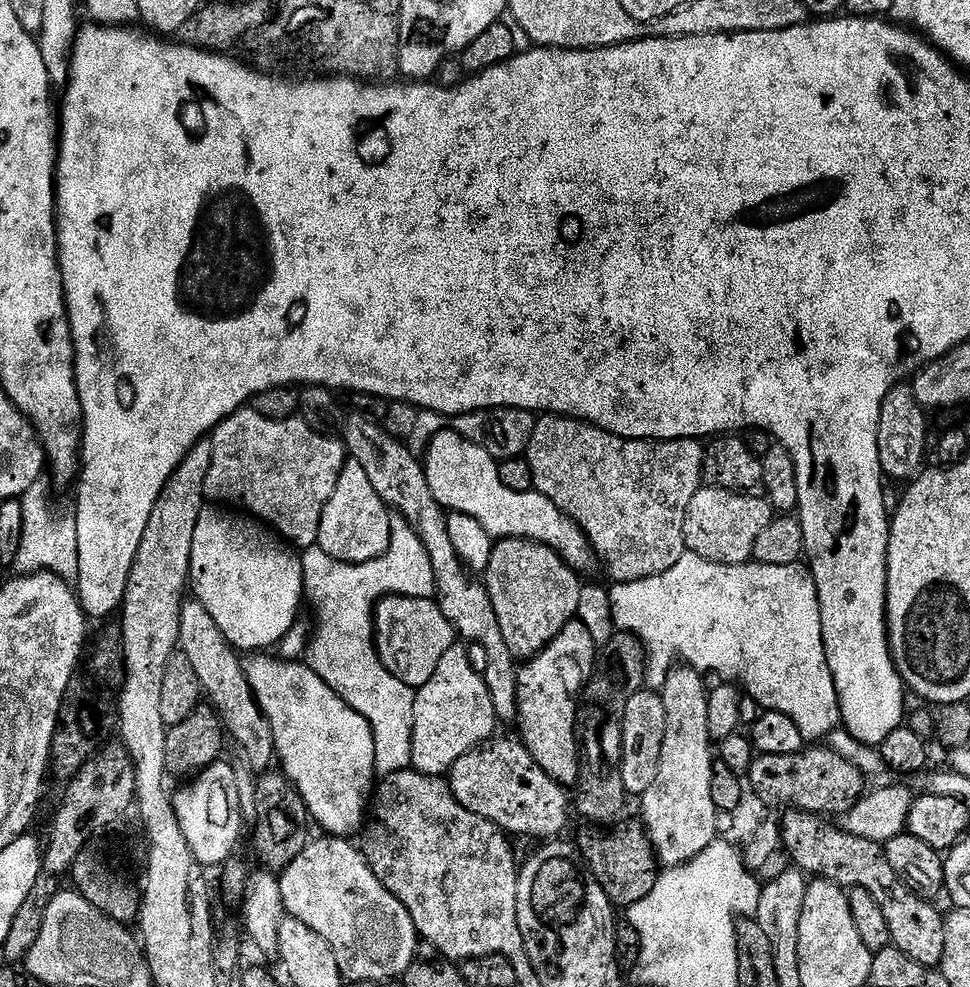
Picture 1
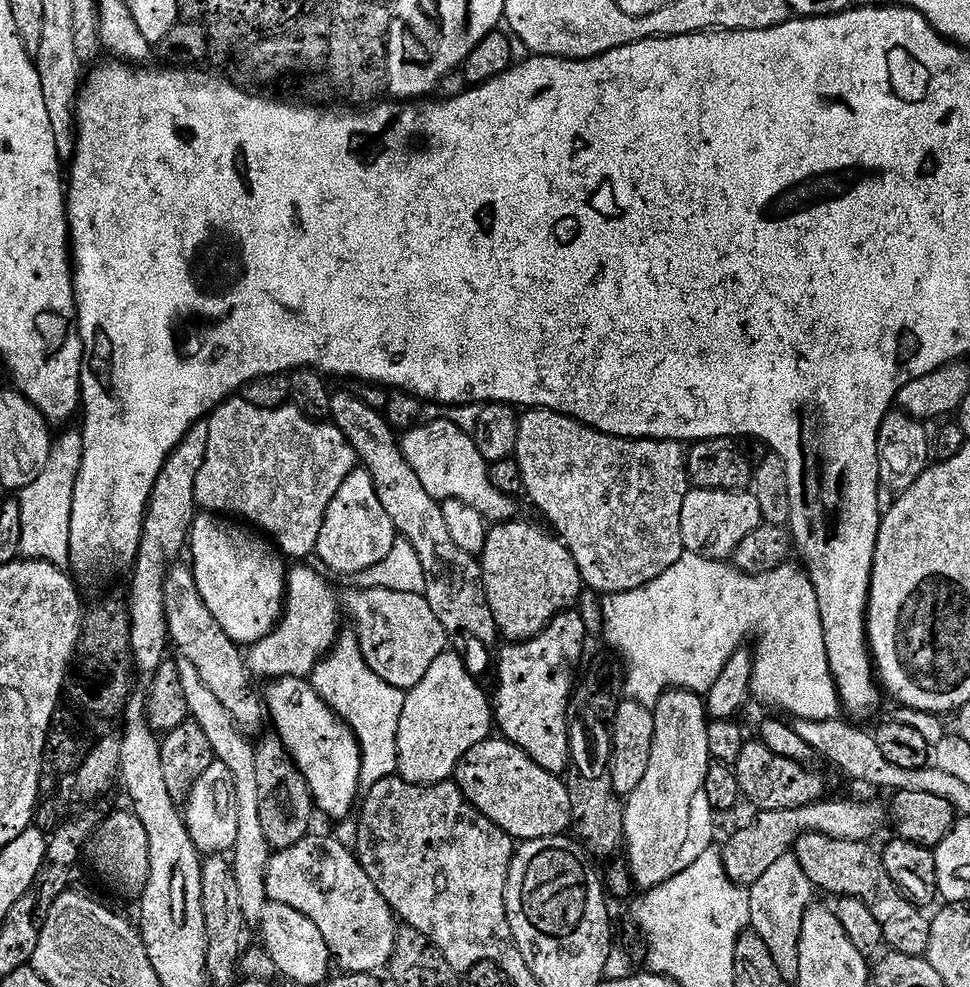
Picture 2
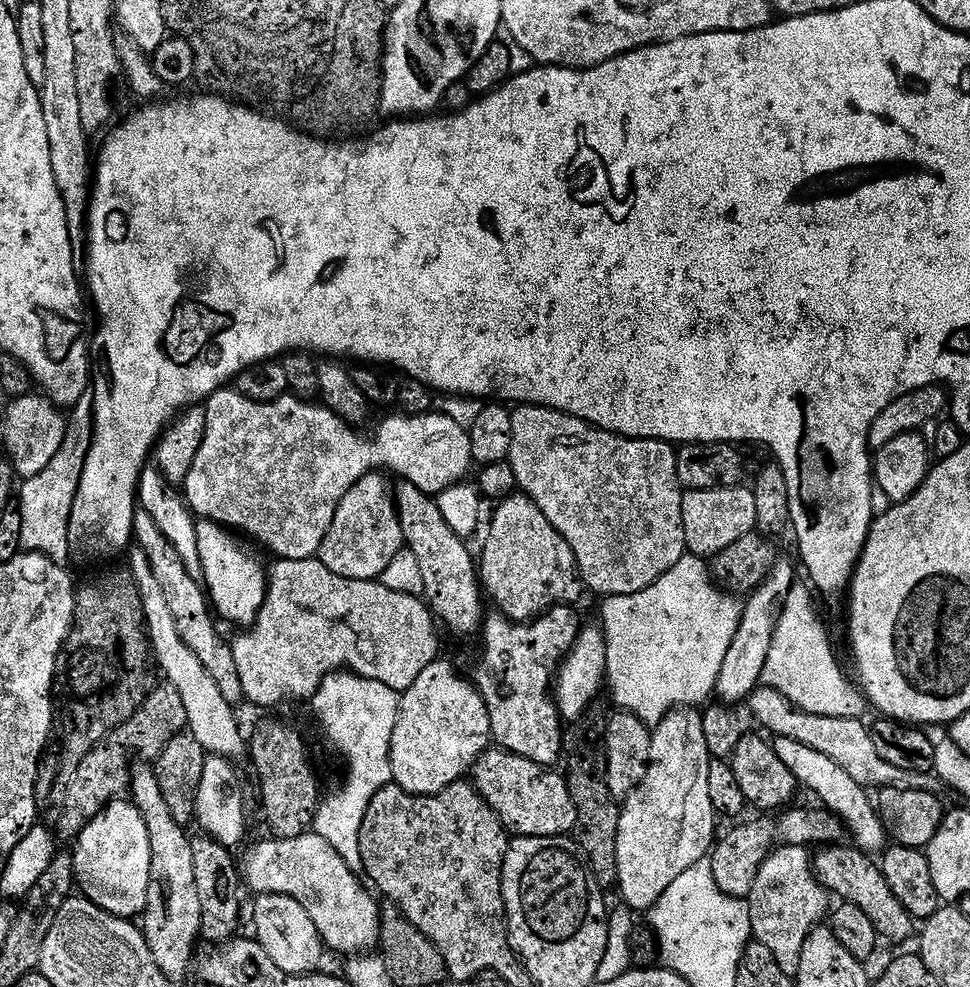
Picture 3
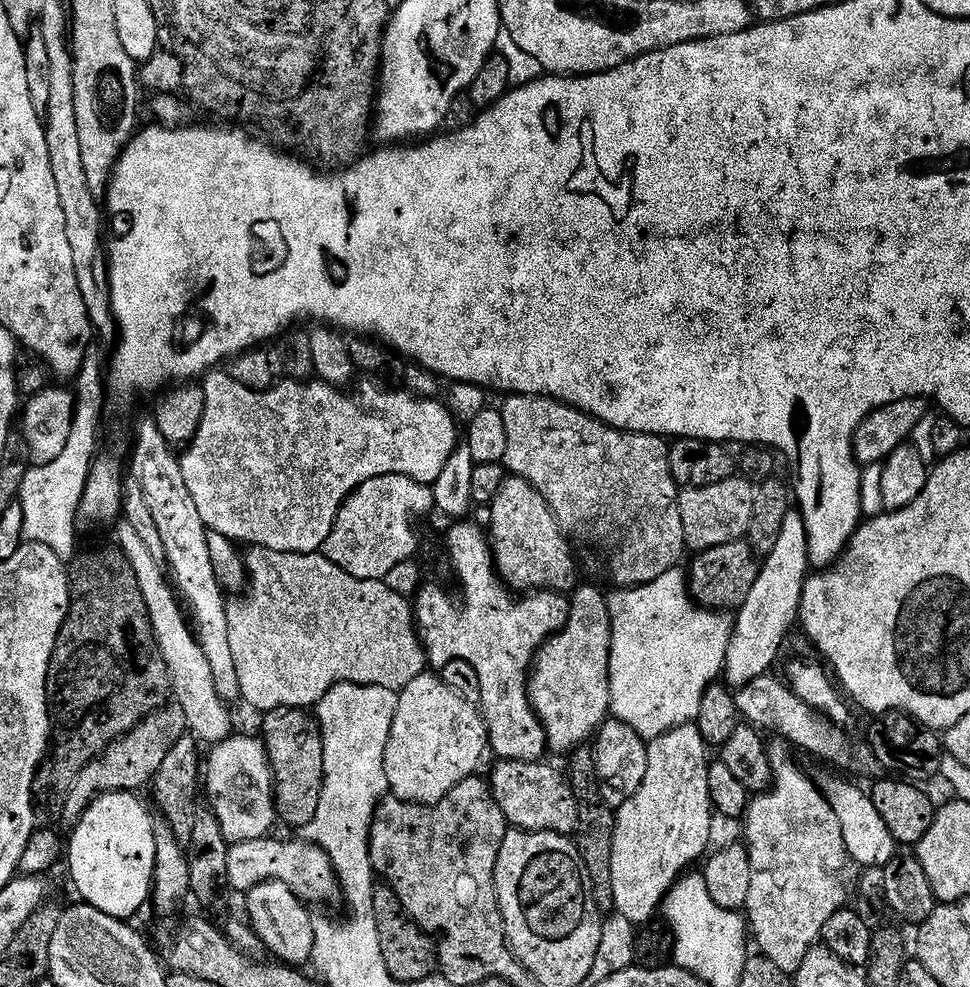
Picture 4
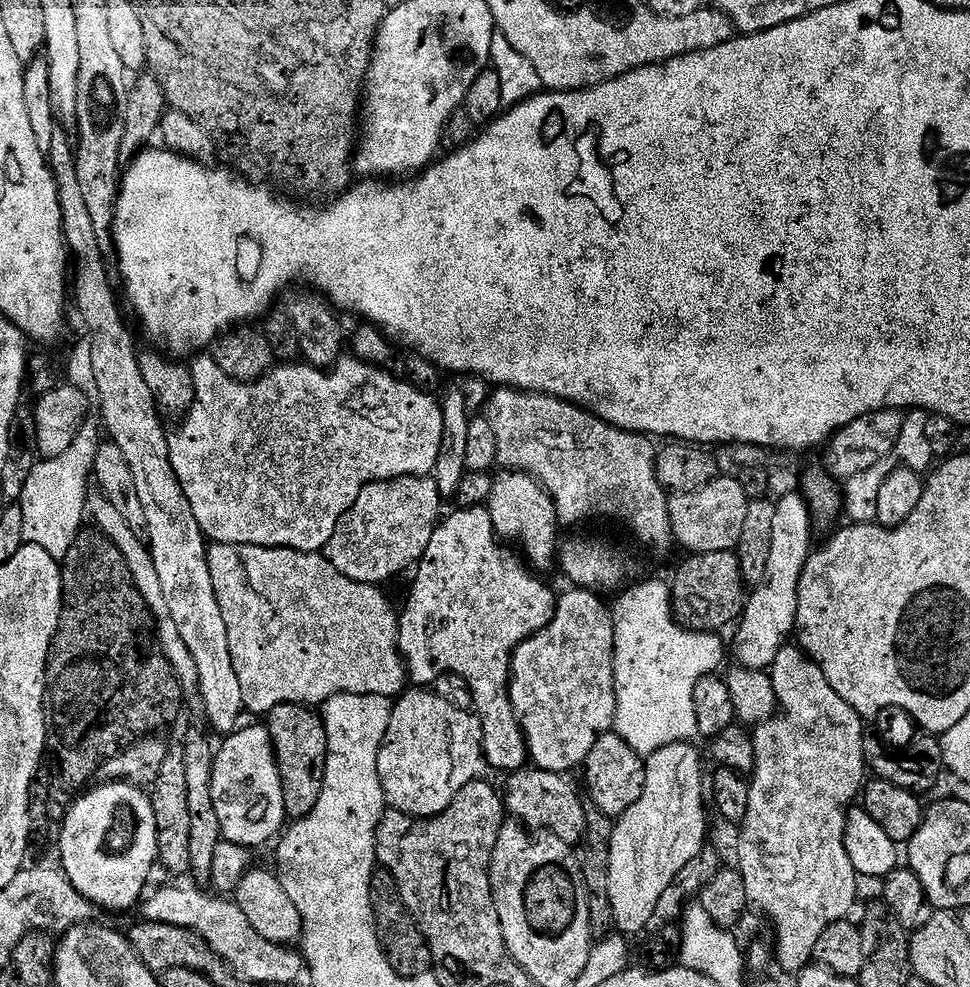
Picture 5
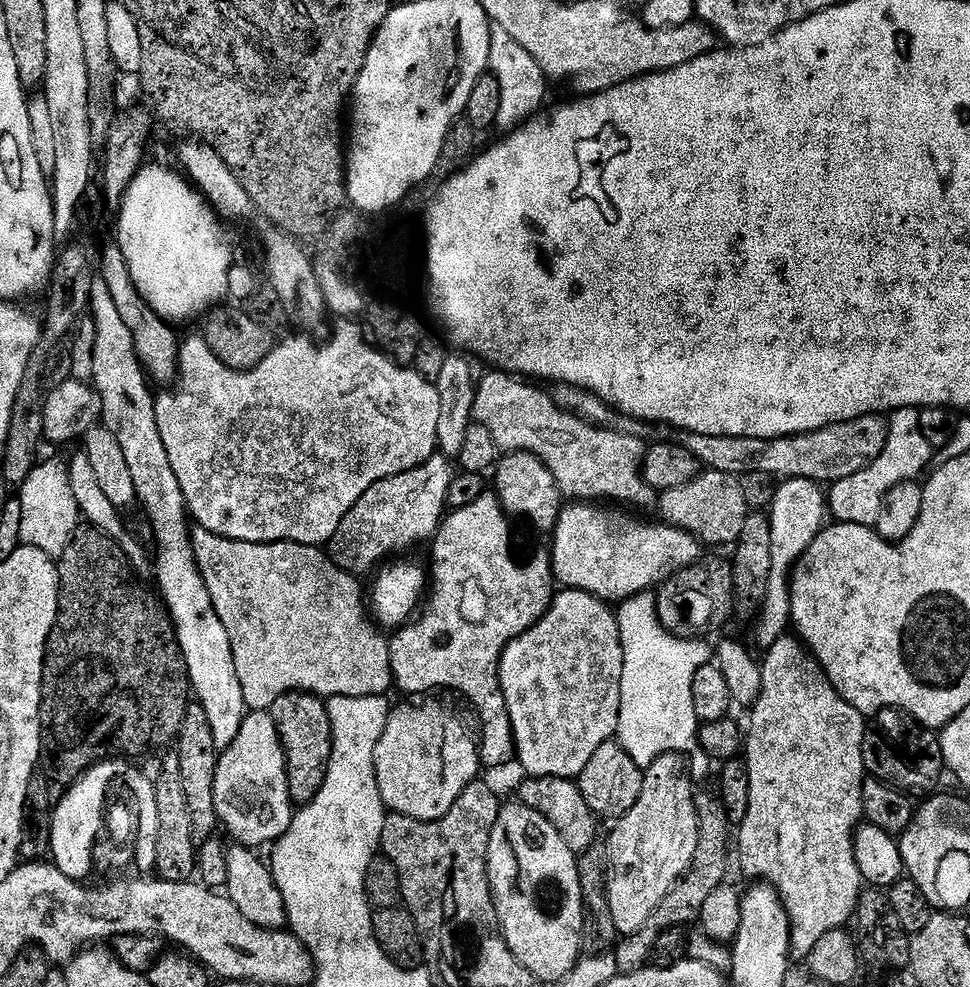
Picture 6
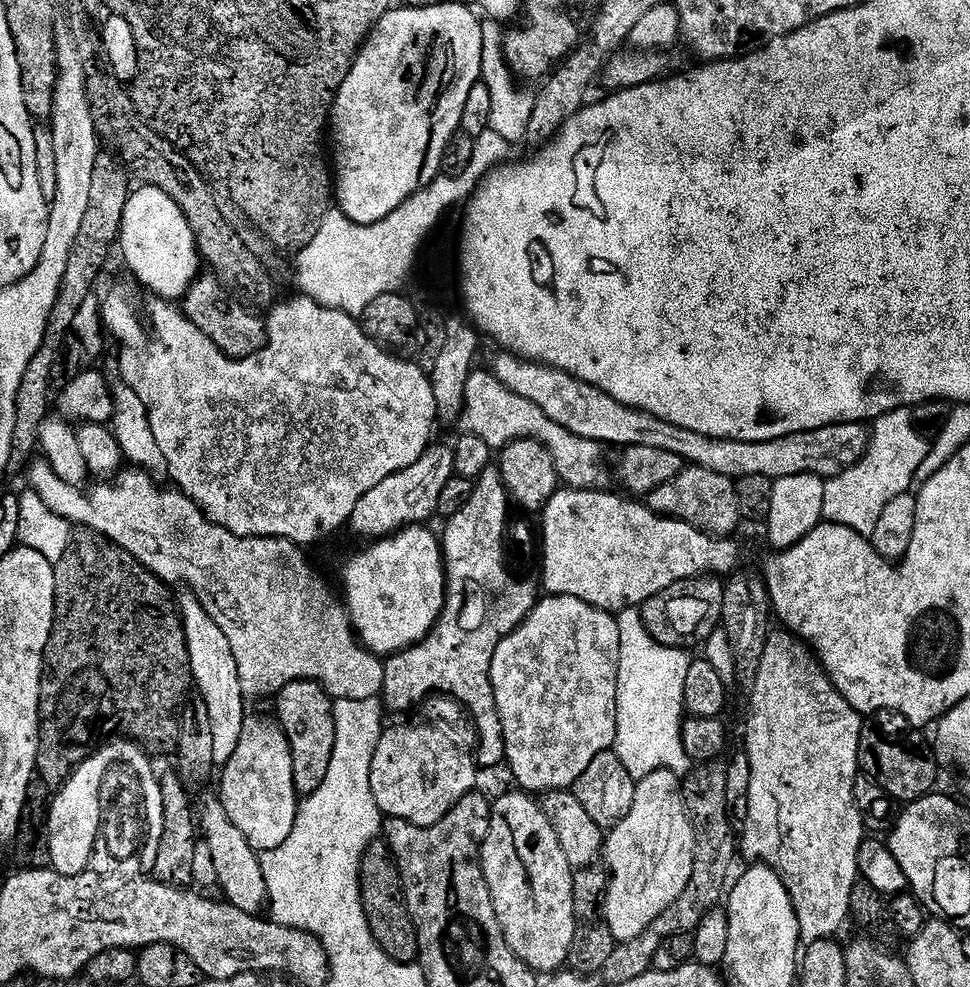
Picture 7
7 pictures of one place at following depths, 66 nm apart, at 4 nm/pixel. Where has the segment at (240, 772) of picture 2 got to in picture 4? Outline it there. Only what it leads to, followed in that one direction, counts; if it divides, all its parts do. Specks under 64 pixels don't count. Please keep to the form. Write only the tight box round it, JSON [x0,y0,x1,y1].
[117,519,233,745]

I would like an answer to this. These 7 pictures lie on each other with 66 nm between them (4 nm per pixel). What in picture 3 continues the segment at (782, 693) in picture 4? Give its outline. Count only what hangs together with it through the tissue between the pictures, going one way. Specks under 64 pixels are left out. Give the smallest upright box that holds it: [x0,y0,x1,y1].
[746,688,929,790]

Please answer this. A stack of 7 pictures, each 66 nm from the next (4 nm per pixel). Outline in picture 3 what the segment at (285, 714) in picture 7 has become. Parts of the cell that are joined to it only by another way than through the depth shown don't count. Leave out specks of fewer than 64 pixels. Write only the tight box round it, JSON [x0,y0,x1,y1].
[250,714,322,840]

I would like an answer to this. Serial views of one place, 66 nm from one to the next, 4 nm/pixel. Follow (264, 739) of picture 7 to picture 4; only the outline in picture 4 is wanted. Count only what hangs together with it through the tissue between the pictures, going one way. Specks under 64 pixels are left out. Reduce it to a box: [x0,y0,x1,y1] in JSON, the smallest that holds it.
[206,734,278,845]

